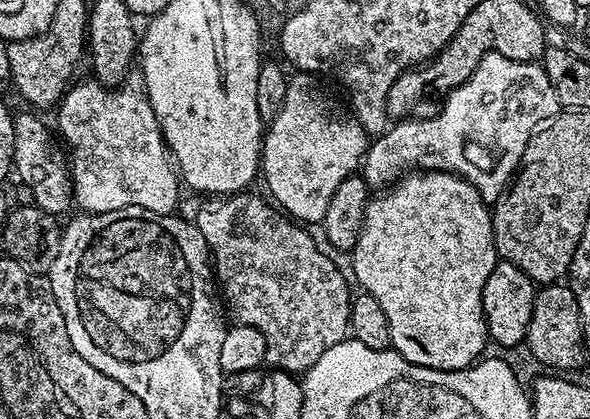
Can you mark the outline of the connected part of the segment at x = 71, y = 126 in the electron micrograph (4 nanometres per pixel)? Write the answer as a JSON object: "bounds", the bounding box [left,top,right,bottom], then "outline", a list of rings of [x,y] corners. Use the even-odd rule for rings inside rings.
{"bounds":[57,81,179,216],"outline":[[[96,81],[74,82],[64,92],[57,111],[57,127],[60,138],[65,138],[68,158],[71,160],[72,194],[76,206],[86,207],[94,213],[121,210],[127,206],[151,209],[157,215],[169,216],[177,208],[177,183],[179,175],[175,170],[171,152],[161,135],[161,126],[149,104],[149,98],[140,86],[110,89]]]}

